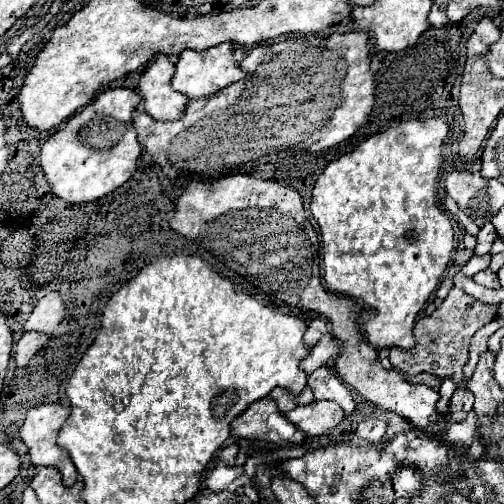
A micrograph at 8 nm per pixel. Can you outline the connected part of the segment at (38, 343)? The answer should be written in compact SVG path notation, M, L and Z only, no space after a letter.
M26 332L14 346L14 360L18 366L26 366L30 358L44 346L48 340L48 334L42 332Z

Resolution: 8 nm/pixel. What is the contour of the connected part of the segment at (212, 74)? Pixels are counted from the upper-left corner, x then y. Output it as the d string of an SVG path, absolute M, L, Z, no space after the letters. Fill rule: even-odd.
M224 42L220 46L208 48L204 52L196 52L196 50L184 50L180 54L180 60L176 64L176 74L172 78L172 88L176 92L186 94L190 100L196 98L208 98L212 94L216 94L218 90L246 78L246 70L240 68L240 64L234 60L234 46Z

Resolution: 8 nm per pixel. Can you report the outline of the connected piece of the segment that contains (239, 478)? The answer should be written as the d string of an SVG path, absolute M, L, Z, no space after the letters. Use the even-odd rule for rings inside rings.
M218 462L214 470L206 472L206 488L210 488L212 492L234 492L244 484L248 484L248 476L242 466L226 466L224 462Z

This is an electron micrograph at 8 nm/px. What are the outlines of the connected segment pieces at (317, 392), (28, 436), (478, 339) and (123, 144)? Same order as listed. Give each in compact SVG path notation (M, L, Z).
M320 368L314 374L308 376L308 386L314 390L314 401L334 400L340 402L344 412L348 416L352 416L356 412L356 402L350 396L350 392L346 390L346 386L336 378L336 374L330 368Z
M62 404L36 406L28 412L26 422L20 428L20 438L26 442L32 464L36 468L56 466L62 472L64 484L74 486L74 482L78 480L78 472L68 452L56 444L56 436L68 414L70 408Z
M496 318L496 320L492 320L490 324L482 326L482 328L474 334L474 338L472 338L472 342L470 342L470 356L468 356L468 362L466 362L466 366L464 366L464 378L466 378L466 380L470 380L470 376L474 374L474 368L476 368L476 362L478 362L480 354L488 350L488 346L486 346L488 338L490 338L500 326L502 326L502 320Z
M108 88L70 116L58 132L46 140L40 150L40 168L44 170L52 192L68 202L92 202L120 188L138 170L142 146L136 140L132 112L140 104L140 96L130 88Z

